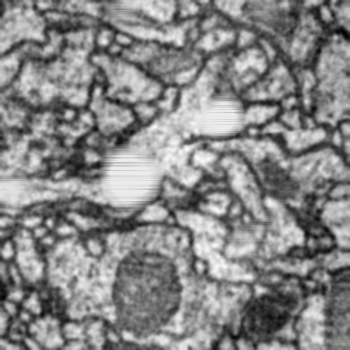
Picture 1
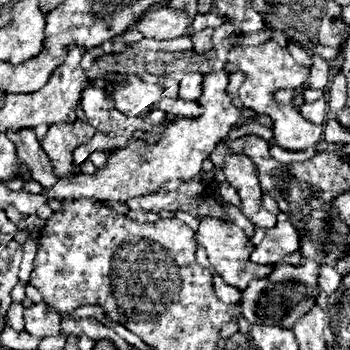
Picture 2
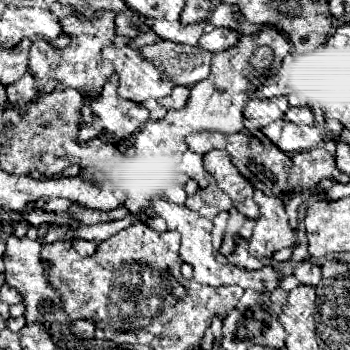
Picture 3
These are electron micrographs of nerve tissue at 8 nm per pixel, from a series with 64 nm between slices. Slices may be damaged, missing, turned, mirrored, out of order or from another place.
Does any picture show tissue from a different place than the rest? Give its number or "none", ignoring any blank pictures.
none

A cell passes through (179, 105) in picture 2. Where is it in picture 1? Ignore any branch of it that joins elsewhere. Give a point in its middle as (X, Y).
(144, 112)

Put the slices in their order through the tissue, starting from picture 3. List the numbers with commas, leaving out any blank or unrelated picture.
3, 1, 2

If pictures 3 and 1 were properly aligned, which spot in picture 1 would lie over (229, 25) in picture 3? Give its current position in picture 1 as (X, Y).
(218, 27)

